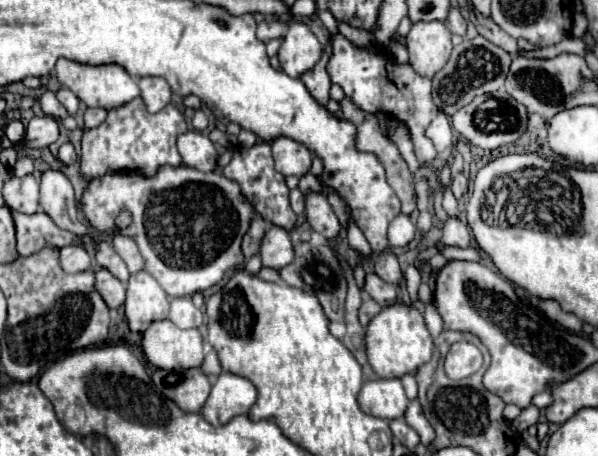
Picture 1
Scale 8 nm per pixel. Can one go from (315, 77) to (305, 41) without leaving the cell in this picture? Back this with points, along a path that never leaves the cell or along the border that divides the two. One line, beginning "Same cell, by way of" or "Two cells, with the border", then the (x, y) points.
Two cells, with the border (299, 78), (306, 70), (310, 70), (310, 68), (316, 65), (316, 62), (323, 56), (325, 46)

